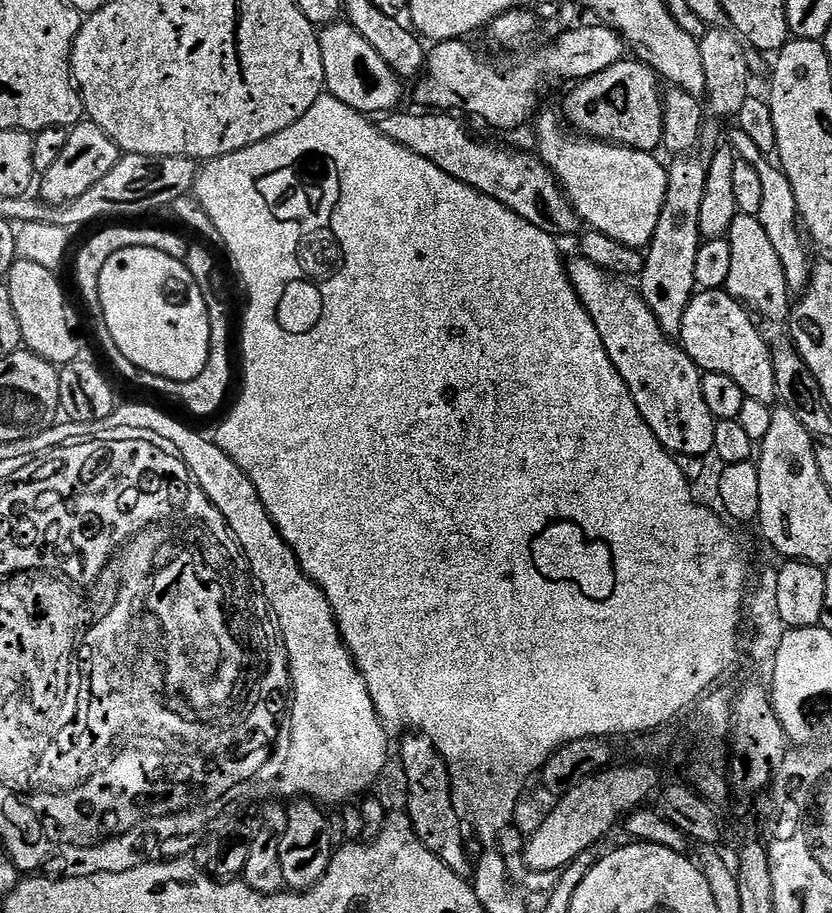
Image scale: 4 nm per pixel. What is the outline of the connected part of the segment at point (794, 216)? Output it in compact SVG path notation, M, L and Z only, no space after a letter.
M737 131L735 135L736 137L730 141L732 151L736 153L739 159L750 162L750 166L754 166L754 170L758 170L758 174L762 178L762 210L758 217L760 228L764 231L769 246L776 251L773 252L774 258L780 264L780 271L784 273L784 284L786 288L789 288L787 291L803 294L808 289L808 279L812 277L812 268L810 263L808 264L808 248L804 245L806 236L802 231L798 202L794 198L794 186L790 186L790 178L786 178L784 169L777 166L773 161L772 165L768 161L771 160L769 153L758 150L753 139L748 138L741 131Z

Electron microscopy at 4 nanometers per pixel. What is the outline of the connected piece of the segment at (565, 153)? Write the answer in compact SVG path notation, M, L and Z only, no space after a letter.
M541 111L535 117L536 144L538 155L548 169L556 175L564 195L572 203L581 221L589 229L608 235L620 244L634 249L647 249L654 238L654 230L658 230L658 214L662 214L662 206L668 193L668 169L651 152L639 152L633 148L625 148L622 144L610 144L602 140L593 140L577 134L566 127L565 121L552 112Z

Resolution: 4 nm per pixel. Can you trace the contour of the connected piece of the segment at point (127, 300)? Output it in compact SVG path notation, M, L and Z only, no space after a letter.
M127 248L118 250L118 254L102 266L98 312L104 315L104 324L108 327L107 339L117 343L118 352L124 354L141 372L172 379L177 384L198 378L208 361L210 320L205 297L205 289L198 286L184 261L162 254L162 250Z

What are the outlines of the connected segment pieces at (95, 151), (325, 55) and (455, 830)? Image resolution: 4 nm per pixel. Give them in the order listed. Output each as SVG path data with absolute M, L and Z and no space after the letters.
M91 122L73 124L62 155L55 160L54 166L50 166L50 170L46 170L39 177L39 199L46 204L59 206L74 202L74 198L82 198L82 194L86 194L86 190L90 190L94 182L102 182L102 178L106 178L106 174L114 170L121 155L120 147L110 139L106 130L102 130L97 124Z
M347 22L325 24L319 29L318 35L327 95L365 114L387 114L401 107L400 99L404 96L401 78L354 26Z
M412 730L408 737L400 744L400 760L404 763L404 784L408 787L408 805L406 811L414 834L454 874L465 878L471 877L474 872L474 860L468 857L468 848L464 845L465 825L462 823L458 810L454 810L454 798L452 797L452 783L446 762L442 754L430 742L430 738L421 736L419 732Z

